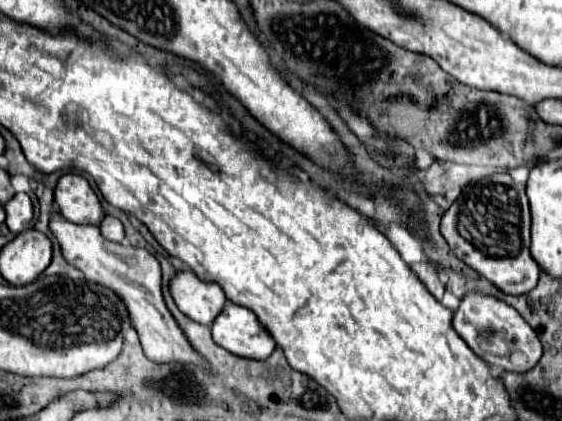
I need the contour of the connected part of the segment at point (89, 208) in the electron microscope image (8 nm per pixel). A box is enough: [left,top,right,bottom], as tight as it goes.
[55,174,103,224]

